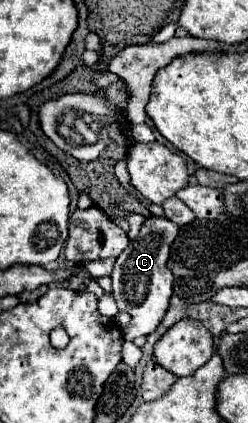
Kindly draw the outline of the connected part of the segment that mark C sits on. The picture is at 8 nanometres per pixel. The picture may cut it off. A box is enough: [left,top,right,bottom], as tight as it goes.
[112,216,178,340]

